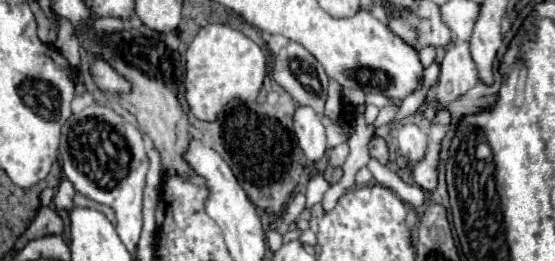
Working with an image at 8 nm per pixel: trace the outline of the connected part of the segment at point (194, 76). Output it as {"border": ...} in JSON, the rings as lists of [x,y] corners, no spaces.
{"border":[[[208,24],[186,50],[186,100],[190,112],[200,120],[212,120],[232,98],[250,102],[260,92],[264,76],[266,58],[260,46],[226,24]]]}

